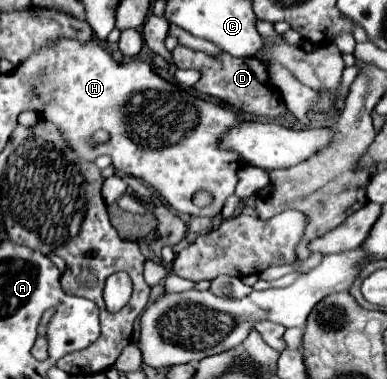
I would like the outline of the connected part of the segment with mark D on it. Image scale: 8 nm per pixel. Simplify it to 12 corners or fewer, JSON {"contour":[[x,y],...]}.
{"contour":[[176,46],[178,68],[202,74],[196,92],[242,114],[288,114],[256,56]]}

